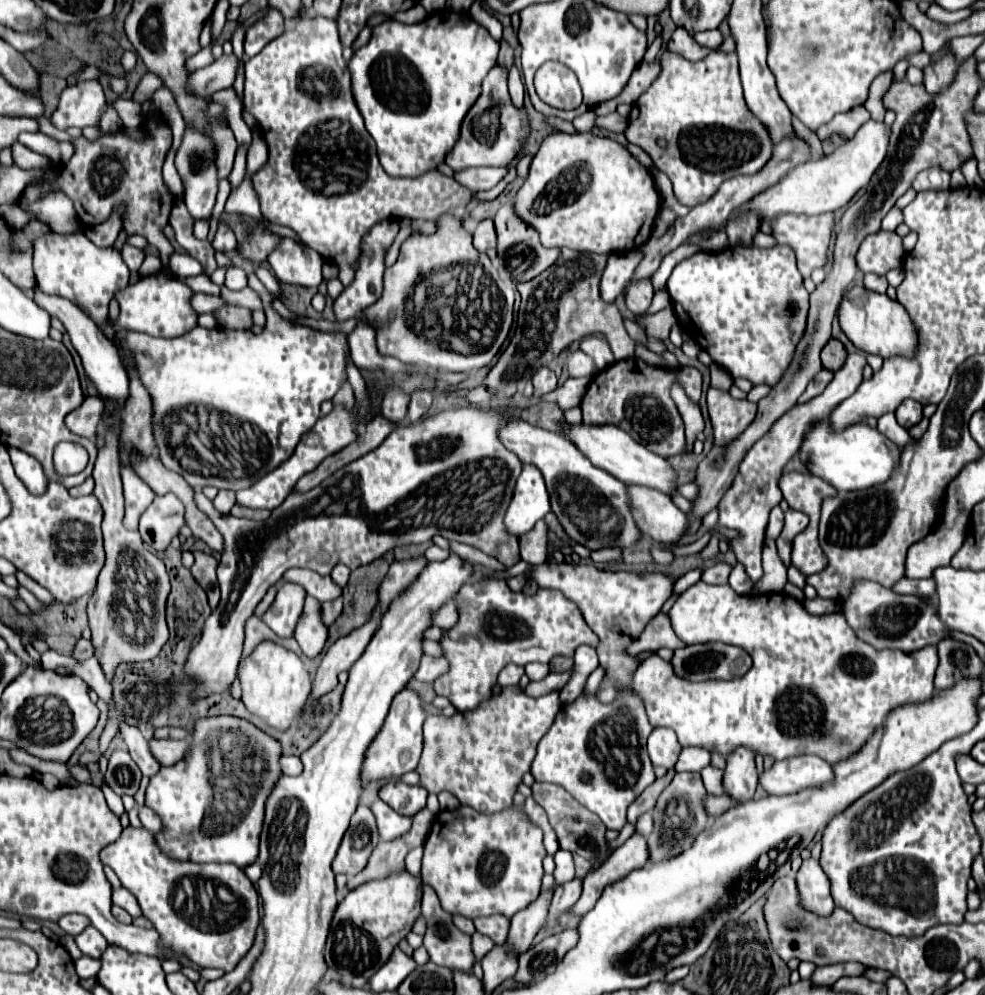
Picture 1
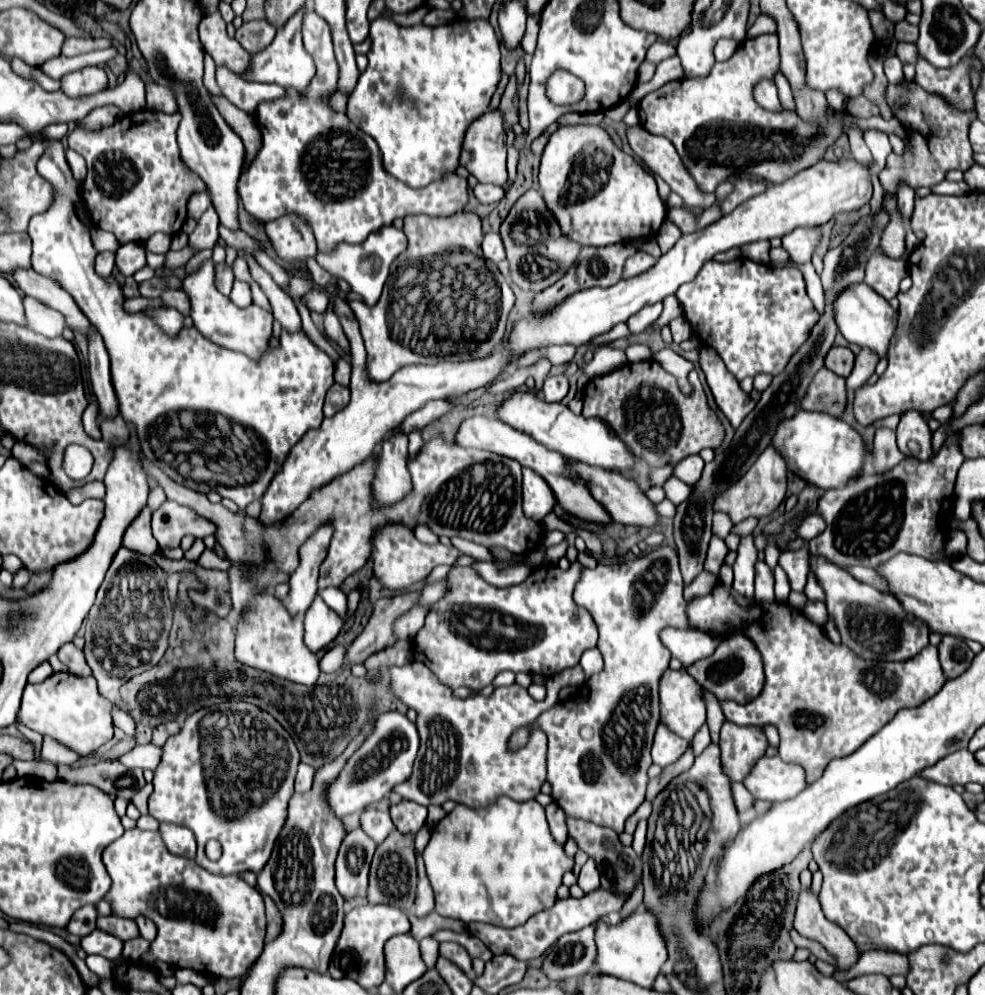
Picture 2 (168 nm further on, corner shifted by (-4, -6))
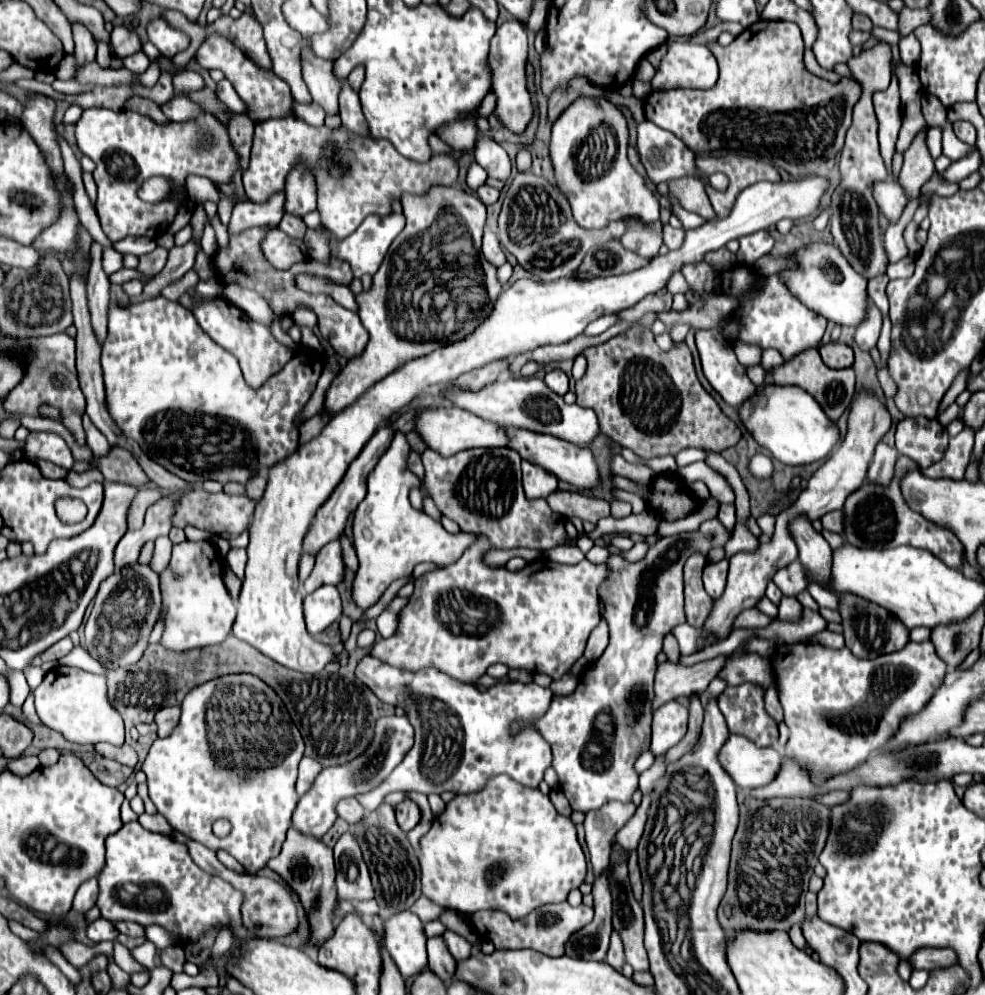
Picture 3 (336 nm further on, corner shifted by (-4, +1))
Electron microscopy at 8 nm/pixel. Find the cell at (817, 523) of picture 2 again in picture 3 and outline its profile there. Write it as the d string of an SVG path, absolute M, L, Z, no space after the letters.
M831 511L831 513L823 515L823 517L821 517L821 525L823 525L823 529L827 529L827 531L841 533L841 531L843 531L843 513L841 513L841 511Z

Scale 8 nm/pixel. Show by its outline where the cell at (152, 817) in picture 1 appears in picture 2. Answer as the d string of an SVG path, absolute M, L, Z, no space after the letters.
M163 822L159 828L159 834L161 834L165 846L169 848L169 852L173 852L177 856L195 858L195 836L191 830Z

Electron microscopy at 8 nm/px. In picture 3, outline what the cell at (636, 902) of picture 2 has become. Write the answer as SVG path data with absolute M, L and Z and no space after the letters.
M613 930L610 938L610 945L606 955L606 962L615 970L621 972L624 963L624 950L619 933Z

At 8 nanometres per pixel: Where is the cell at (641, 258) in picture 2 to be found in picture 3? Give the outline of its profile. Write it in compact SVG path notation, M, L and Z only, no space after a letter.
M627 219L627 233L621 237L625 249L639 257L653 259L661 247L661 223L643 223L639 219Z

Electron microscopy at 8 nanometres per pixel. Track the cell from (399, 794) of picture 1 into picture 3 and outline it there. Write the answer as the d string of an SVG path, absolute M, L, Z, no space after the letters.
M413 799L401 801L401 803L395 807L395 811L397 811L397 823L399 823L399 827L401 827L405 833L411 831L411 829L419 823L419 819L421 819L419 805L417 805Z

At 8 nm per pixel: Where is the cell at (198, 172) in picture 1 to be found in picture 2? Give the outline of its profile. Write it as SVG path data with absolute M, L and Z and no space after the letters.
M209 208L209 210L201 216L201 220L197 222L195 232L189 236L189 246L191 246L195 252L213 248L215 242L217 242L217 238L219 238L217 226L219 226L217 212L215 212L215 208Z

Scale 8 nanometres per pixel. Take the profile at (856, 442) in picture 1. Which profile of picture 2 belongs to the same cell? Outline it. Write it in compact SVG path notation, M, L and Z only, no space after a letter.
M799 410L795 412L795 416L791 416L791 420L783 420L773 436L773 444L775 448L779 448L779 452L783 452L787 470L823 490L841 488L855 480L863 470L867 454L861 434L841 418L807 410Z

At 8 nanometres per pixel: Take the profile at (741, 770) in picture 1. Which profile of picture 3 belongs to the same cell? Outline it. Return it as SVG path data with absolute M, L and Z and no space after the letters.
M755 685L727 687L719 697L717 705L727 721L729 733L747 737L753 743L777 743L777 723L765 713L763 691Z

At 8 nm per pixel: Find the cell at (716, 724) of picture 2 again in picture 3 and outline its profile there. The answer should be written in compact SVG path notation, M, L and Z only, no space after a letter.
M669 632L665 635L663 640L663 652L667 655L668 659L674 663L679 663L680 651L675 636Z

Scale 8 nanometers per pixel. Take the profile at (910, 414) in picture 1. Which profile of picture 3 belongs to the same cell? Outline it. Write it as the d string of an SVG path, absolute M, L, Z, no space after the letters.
M903 417L897 423L895 447L901 455L911 457L921 467L939 461L947 449L949 435L937 419Z

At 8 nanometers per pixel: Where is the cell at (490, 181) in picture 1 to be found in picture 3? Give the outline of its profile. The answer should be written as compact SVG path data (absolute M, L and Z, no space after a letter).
M481 185L481 187L477 189L477 195L479 195L479 199L481 199L485 205L491 205L491 203L495 203L495 201L499 199L499 189L495 189L495 187L491 187L491 185Z

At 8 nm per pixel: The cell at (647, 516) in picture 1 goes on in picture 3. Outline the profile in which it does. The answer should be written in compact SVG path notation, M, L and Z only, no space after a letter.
M505 429L511 437L511 449L515 449L525 461L531 461L533 465L543 467L551 475L555 475L559 481L571 483L581 489L597 489L599 487L599 467L595 457L591 455L589 449L571 445L569 441L543 435L543 433L531 433L531 431L519 431L519 429Z

